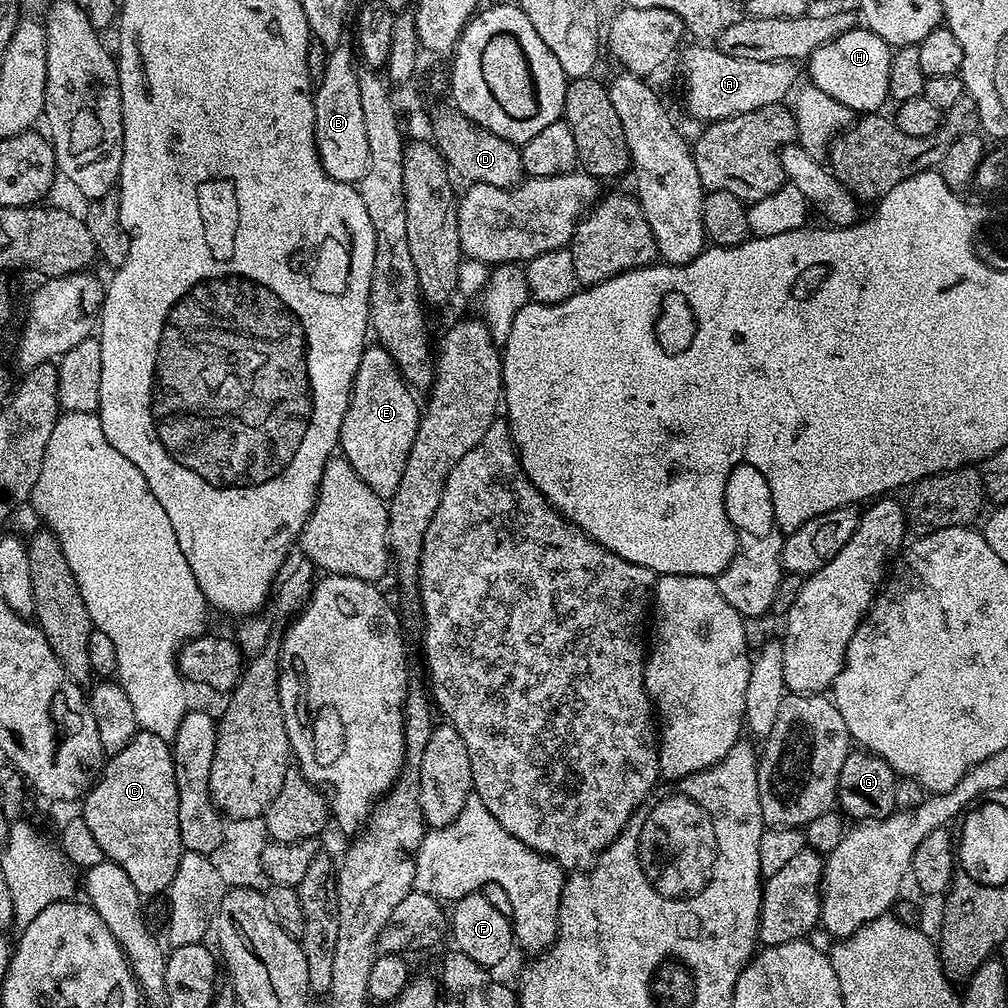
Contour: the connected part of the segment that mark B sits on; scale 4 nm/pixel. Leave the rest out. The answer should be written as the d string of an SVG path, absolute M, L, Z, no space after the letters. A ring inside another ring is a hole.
M341 42L329 51L324 77L316 84L315 140L323 169L336 181L356 184L369 165L366 124L363 121L361 90L358 87L356 54L353 47Z

